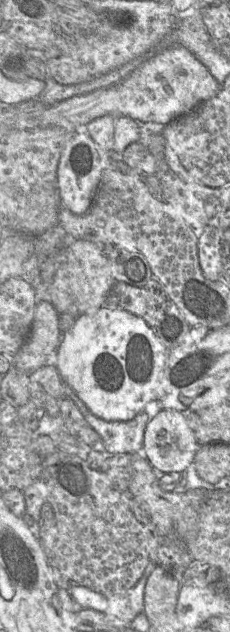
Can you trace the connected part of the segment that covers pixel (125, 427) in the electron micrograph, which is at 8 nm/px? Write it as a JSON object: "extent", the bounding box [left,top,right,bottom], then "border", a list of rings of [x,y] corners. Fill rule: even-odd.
{"extent":[64,382,149,455],"border":[[[65,382],[64,392],[75,403],[84,420],[99,434],[105,453],[108,455],[141,453],[145,428],[149,421],[146,412],[142,411],[128,421],[105,421],[92,414]]]}

